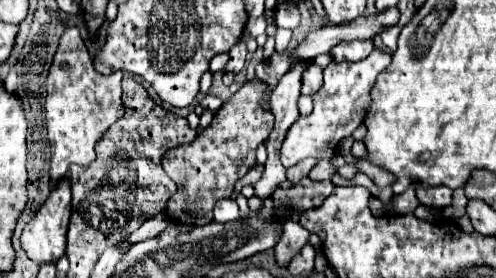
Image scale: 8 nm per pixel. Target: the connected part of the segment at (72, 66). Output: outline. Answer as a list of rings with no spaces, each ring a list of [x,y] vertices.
[[[76,26],[66,28],[60,38],[58,52],[54,56],[48,80],[46,80],[46,130],[52,148],[50,158],[50,182],[52,186],[66,178],[72,164],[90,166],[96,158],[94,146],[102,134],[124,114],[122,104],[122,74],[98,74],[92,66],[92,56],[88,54],[80,32]]]

